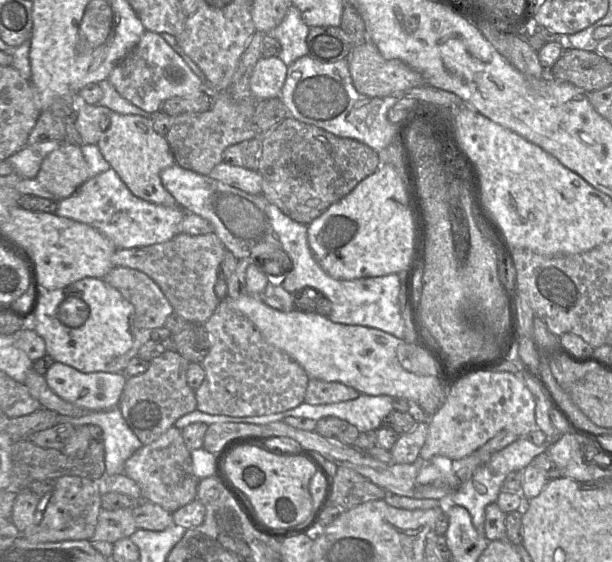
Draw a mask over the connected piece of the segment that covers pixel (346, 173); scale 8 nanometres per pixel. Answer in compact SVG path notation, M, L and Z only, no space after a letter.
M290 116L272 128L268 133L260 134L261 151L257 171L262 176L262 195L272 204L276 205L286 216L292 220L308 225L325 212L332 204L348 195L361 181L375 173L380 167L379 155L368 145L357 140L338 137L316 126L303 123Z

